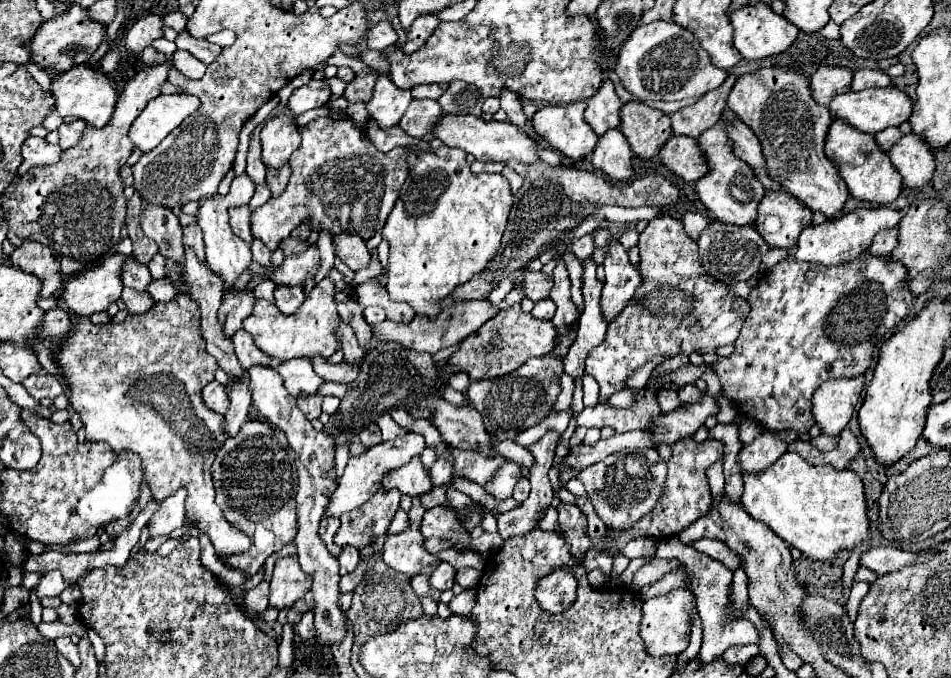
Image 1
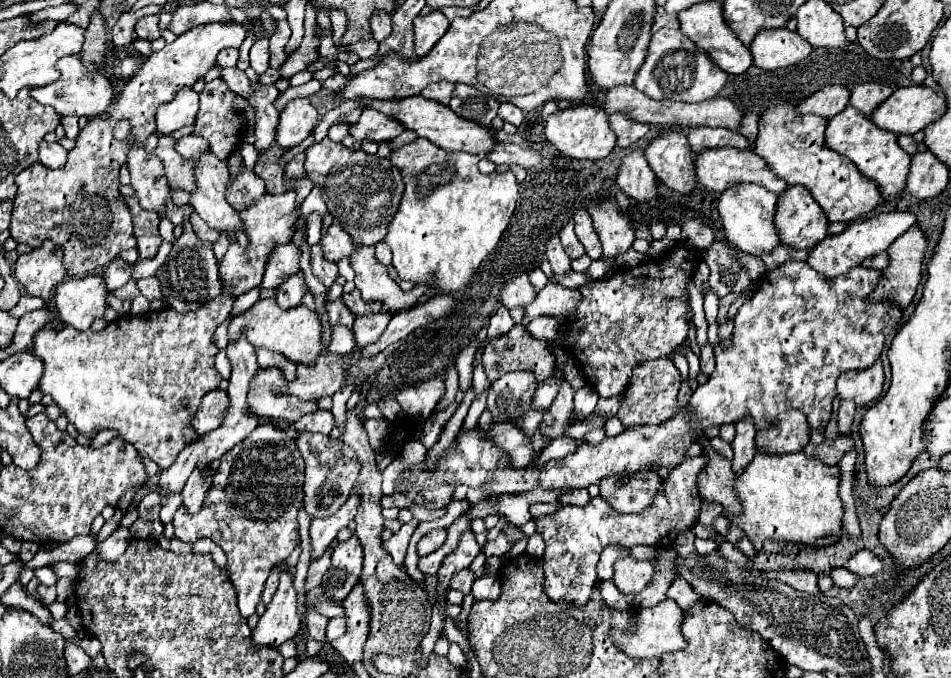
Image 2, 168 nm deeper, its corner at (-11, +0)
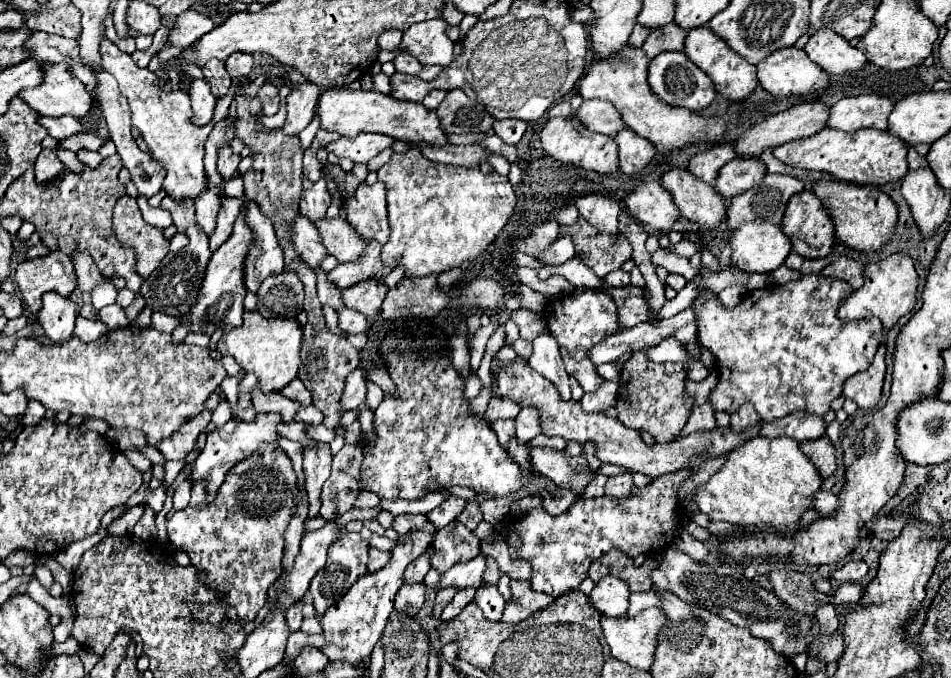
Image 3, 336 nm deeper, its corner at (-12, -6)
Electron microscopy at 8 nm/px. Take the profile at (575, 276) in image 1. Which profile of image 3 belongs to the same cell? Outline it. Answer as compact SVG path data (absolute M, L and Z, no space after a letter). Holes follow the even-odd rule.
M522 409L516 419L516 441L518 445L526 445L532 437L540 433L540 415L536 409Z

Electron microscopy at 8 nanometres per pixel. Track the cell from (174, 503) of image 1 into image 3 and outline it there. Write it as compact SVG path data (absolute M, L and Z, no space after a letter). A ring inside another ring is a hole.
M264 413L258 415L254 421L246 423L246 421L238 421L238 419L230 419L226 425L216 427L212 431L206 433L206 447L202 449L202 453L198 455L196 463L194 463L194 471L192 471L192 481L198 479L206 479L208 481L208 499L212 499L216 495L216 489L222 485L226 473L240 461L248 459L260 443L278 443L278 429L276 425L282 423L282 417L278 413Z

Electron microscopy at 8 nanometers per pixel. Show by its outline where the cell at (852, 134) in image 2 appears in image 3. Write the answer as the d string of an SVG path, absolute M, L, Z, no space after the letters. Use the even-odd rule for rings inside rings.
M822 129L812 137L796 139L772 149L772 155L782 163L798 169L824 171L836 179L856 185L884 185L900 181L908 173L906 165L908 145L888 131L860 129L860 133L844 133L836 129Z

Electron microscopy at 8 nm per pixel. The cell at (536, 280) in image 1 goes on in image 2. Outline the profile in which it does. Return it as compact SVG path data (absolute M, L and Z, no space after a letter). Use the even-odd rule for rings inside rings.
M519 275L519 277L511 279L501 291L501 303L507 309L513 309L517 305L527 307L527 305L531 305L535 301L535 297L537 297L537 291L531 285L527 275Z

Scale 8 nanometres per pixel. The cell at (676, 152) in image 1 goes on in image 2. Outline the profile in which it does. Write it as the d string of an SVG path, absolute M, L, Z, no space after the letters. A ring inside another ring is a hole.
M731 147L705 149L705 151L699 151L695 155L693 163L695 163L695 173L697 173L699 187L707 189L707 191L721 193L727 187L733 187L737 183L757 183L757 185L763 185L767 191L779 195L787 187L787 183L783 179L775 177L775 173L771 173L767 163L759 155L755 155L753 151L739 151L739 149L731 149Z

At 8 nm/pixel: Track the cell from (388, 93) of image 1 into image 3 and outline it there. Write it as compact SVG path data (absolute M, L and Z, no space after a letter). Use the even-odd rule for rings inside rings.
M360 133L352 139L342 137L334 143L328 143L326 151L334 153L338 159L346 157L358 165L358 163L368 163L374 155L378 155L382 149L388 149L392 143L394 143L392 137L374 135L374 133Z

